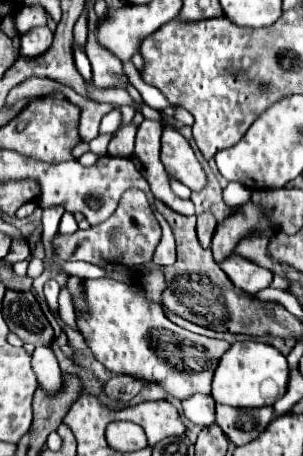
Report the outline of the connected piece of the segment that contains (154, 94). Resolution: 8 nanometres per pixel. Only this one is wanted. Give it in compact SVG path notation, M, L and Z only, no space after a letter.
M127 61L122 64L123 71L129 75L129 79L131 79L133 87L141 93L143 101L145 101L149 107L153 107L153 109L157 109L157 111L165 111L167 107L171 107L171 103L165 99L165 95L163 95L157 87L151 87L151 85L147 85L147 83L141 79L139 71L135 69L135 65L133 65L131 61Z

